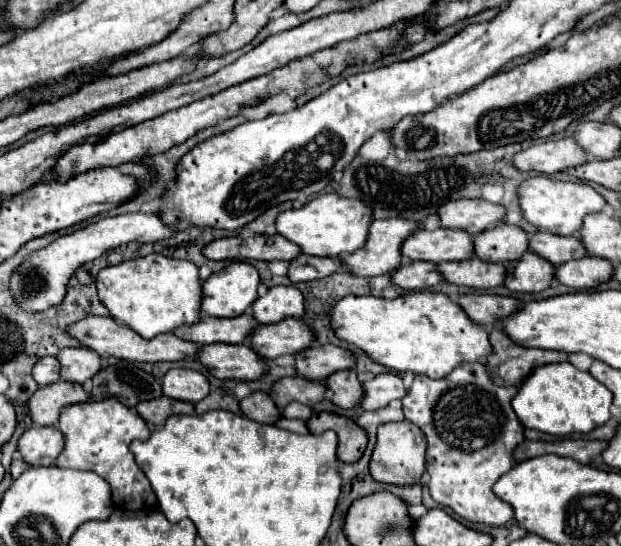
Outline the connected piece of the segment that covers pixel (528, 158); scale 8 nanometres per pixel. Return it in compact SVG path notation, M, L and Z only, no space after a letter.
M559 139L559 141L545 141L531 145L529 149L513 155L513 167L519 171L539 171L539 173L555 173L567 167L577 167L579 163L585 163L589 157L579 151L579 145L571 139Z

